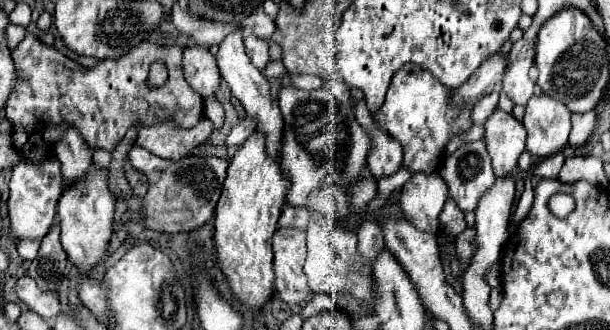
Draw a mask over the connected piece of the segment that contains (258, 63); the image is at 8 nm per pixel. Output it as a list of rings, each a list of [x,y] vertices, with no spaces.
[[[247,33],[245,35],[245,51],[257,69],[263,69],[269,63],[269,43],[265,39],[259,39],[259,37]]]

